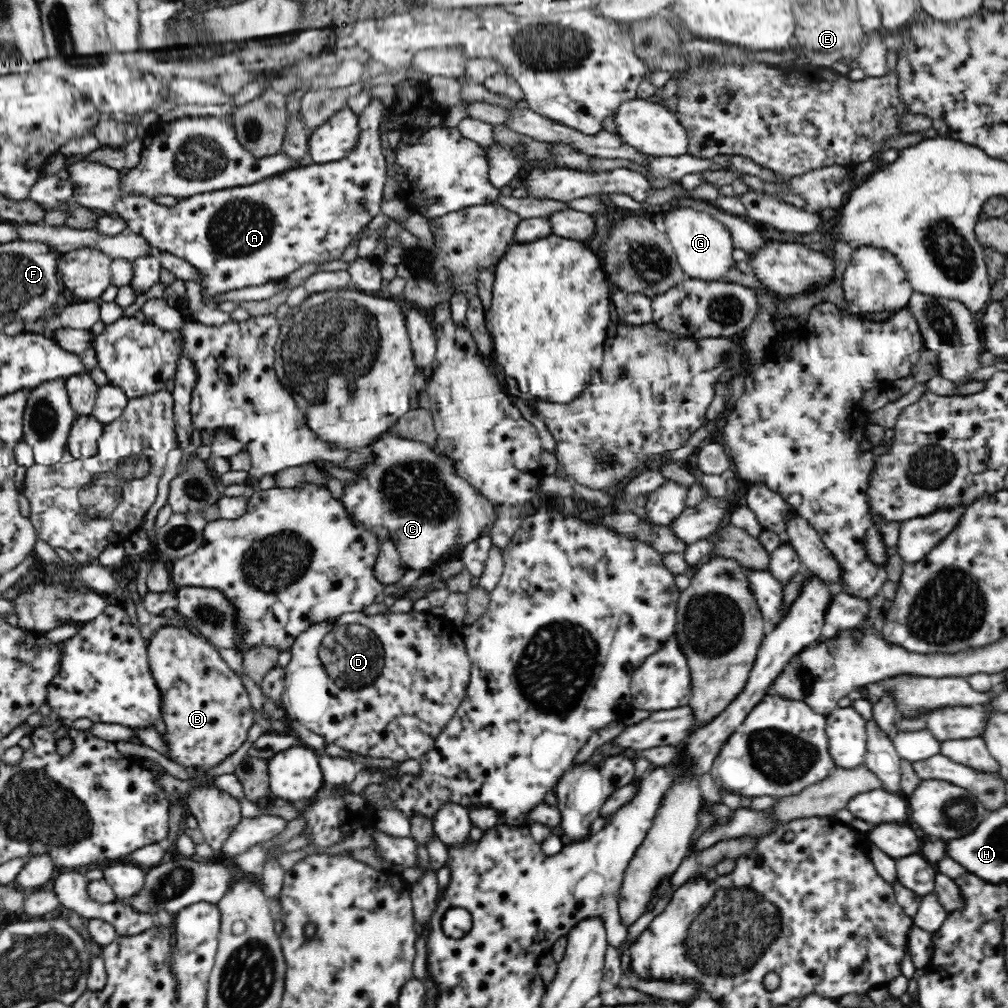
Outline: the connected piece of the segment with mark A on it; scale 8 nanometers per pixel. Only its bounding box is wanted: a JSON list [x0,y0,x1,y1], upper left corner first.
[68,96,386,304]

